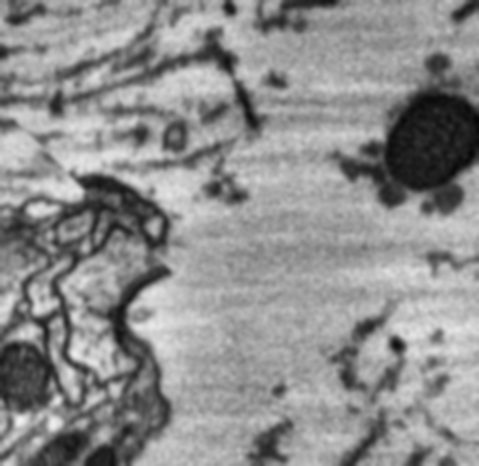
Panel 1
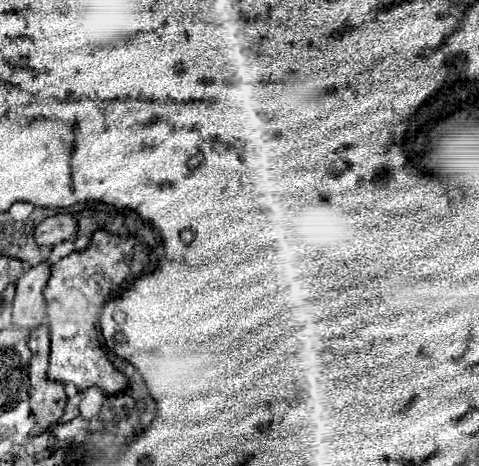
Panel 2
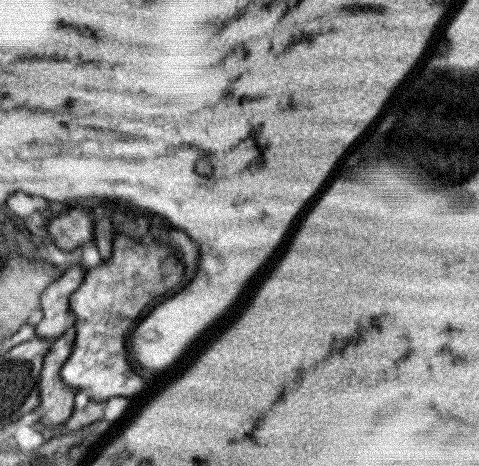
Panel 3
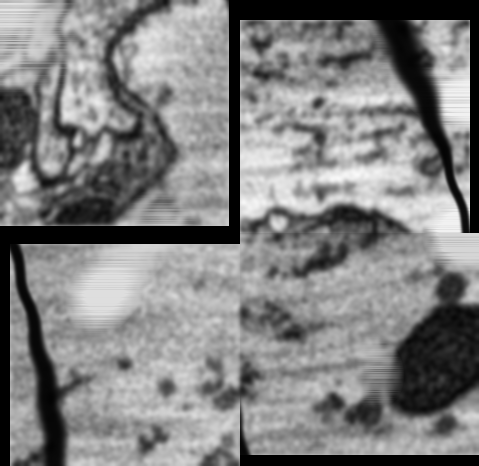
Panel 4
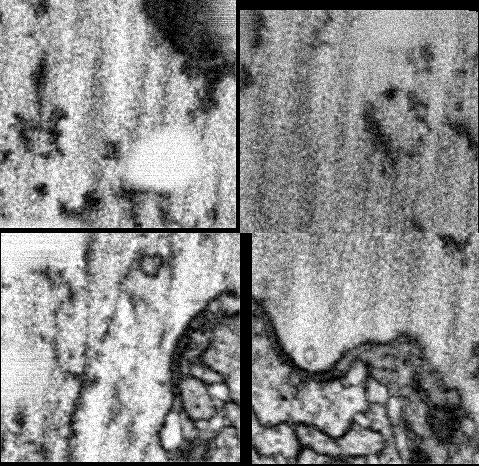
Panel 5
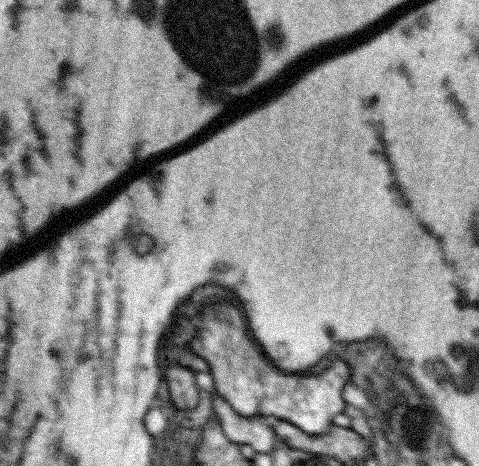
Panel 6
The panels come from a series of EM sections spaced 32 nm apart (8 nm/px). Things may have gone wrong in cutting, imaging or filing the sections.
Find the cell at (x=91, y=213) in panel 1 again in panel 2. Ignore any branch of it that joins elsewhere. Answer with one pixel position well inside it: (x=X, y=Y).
(x=61, y=228)

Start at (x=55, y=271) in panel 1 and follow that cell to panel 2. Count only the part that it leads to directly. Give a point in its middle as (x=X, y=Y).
(x=29, y=310)

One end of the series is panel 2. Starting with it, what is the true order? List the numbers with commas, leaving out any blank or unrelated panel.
2, 4, 6, 3, 5, 1

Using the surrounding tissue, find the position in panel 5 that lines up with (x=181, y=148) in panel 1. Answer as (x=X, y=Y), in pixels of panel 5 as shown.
(x=160, y=259)

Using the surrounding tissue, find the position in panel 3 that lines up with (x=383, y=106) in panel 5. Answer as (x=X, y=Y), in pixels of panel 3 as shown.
(x=393, y=331)

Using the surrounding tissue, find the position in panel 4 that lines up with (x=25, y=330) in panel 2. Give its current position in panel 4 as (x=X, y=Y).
(x=36, y=70)

